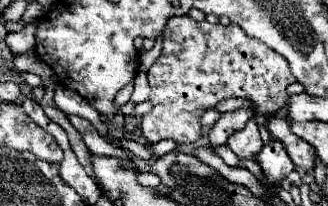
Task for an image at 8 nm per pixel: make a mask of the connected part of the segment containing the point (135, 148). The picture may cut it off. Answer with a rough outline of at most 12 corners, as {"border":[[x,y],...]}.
{"border":[[120,139],[120,145],[144,161],[152,159],[152,145]]}

